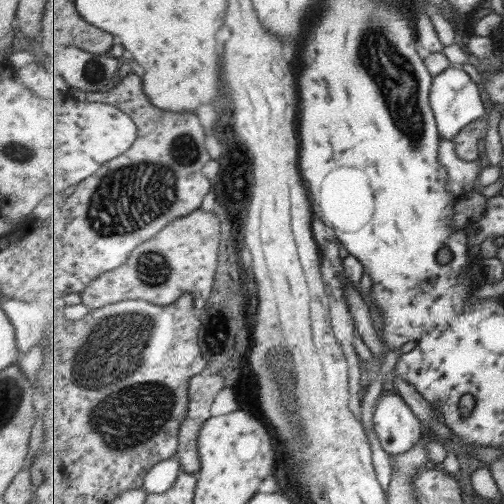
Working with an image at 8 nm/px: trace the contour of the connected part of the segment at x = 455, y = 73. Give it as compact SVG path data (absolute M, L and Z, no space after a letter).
M451 66L437 76L434 76L433 86L431 87L430 104L435 118L438 122L440 135L445 140L453 141L459 132L463 131L471 123L478 122L487 116L488 110L485 109L479 86L475 80L459 66Z

